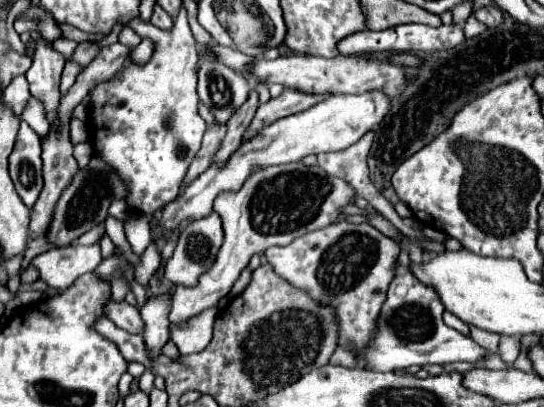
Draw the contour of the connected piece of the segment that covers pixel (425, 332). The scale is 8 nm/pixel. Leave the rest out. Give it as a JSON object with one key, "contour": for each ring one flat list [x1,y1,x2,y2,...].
{"contour":[[409,268,401,270,387,290,387,300,377,320,377,338,371,342,359,362,375,372,395,372,407,366,449,364,459,360,481,364,487,352,477,346,469,336,463,336,457,330,445,326,441,318,443,310,443,302,431,286,419,282]]}

